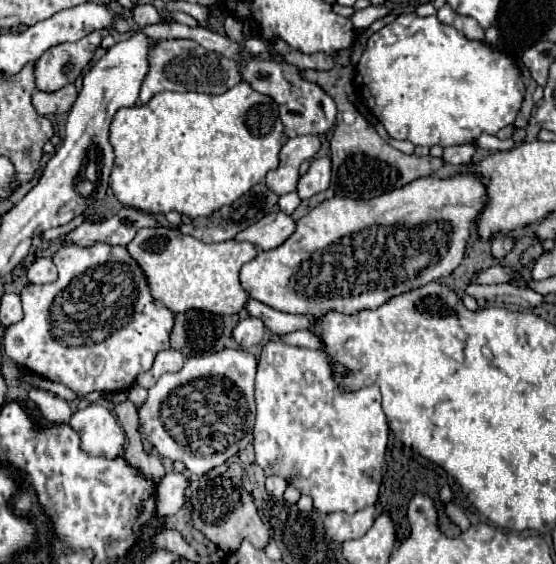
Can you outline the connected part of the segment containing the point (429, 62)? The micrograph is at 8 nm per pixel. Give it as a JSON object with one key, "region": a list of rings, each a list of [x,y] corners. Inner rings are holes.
{"region":[[[398,16],[368,38],[356,68],[358,74],[354,74],[354,88],[372,114],[382,122],[386,132],[396,140],[410,140],[420,146],[438,144],[446,148],[468,144],[470,140],[480,138],[482,132],[496,134],[500,128],[514,122],[526,94],[520,70],[512,58],[484,42],[468,40],[456,28],[440,24],[436,16]]]}

